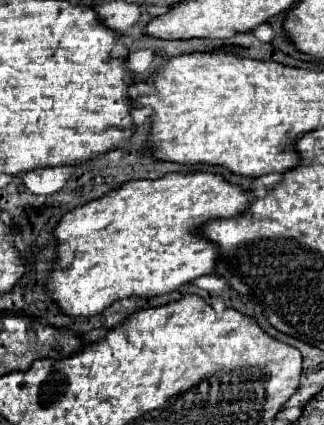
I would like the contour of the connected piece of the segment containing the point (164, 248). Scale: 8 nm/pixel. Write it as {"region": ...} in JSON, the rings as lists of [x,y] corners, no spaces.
{"region":[[[170,172],[158,180],[130,180],[124,186],[120,186],[118,190],[112,190],[110,194],[92,200],[80,208],[74,208],[72,212],[68,212],[58,228],[54,230],[56,240],[58,240],[58,264],[54,266],[54,272],[50,274],[46,286],[48,292],[52,296],[52,300],[56,300],[56,304],[60,306],[62,312],[70,314],[70,316],[94,316],[98,312],[102,312],[104,308],[108,308],[110,304],[114,304],[116,300],[122,300],[126,296],[142,296],[142,298],[150,298],[150,296],[162,296],[162,294],[170,294],[174,290],[178,290],[182,284],[192,282],[204,274],[212,274],[216,260],[218,260],[218,246],[214,242],[210,242],[204,234],[198,234],[200,228],[204,228],[208,222],[212,220],[220,220],[220,218],[236,218],[240,216],[246,206],[250,206],[250,202],[254,200],[254,194],[250,190],[244,190],[238,184],[230,184],[228,180],[224,180],[222,174],[214,174],[214,172]]]}

